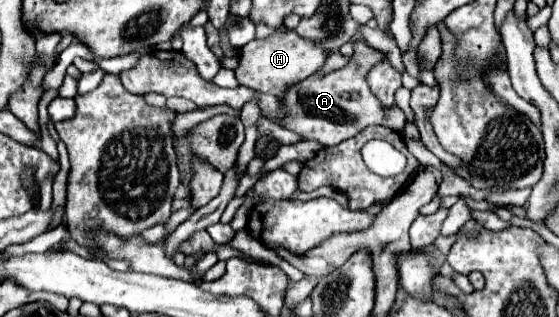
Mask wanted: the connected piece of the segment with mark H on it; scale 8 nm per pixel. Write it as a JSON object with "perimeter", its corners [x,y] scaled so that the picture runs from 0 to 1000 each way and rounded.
{"perimeter":[[[515,98],[515,104],[487,110],[483,123],[472,123],[472,129],[454,123],[454,129],[440,136],[433,148],[429,199],[419,218],[419,230],[422,230],[422,249],[429,268],[458,281],[465,293],[483,293],[497,312],[508,312],[512,287],[526,262],[537,262],[540,249],[565,230],[580,205],[583,180],[587,180],[587,161],[580,148],[540,123],[526,98]]]}

